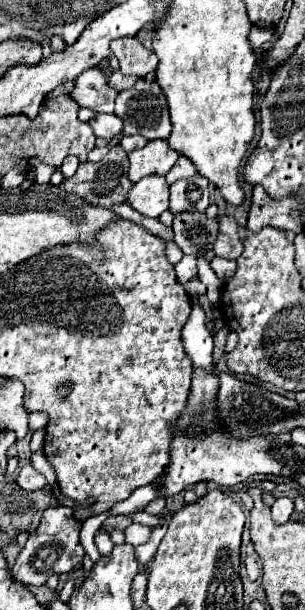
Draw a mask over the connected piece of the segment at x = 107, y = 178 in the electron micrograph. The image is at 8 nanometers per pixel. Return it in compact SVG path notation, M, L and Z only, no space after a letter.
M115 145L109 149L109 153L99 161L99 163L81 163L77 173L63 181L61 187L67 191L67 193L75 193L79 195L81 199L85 199L89 205L97 205L97 207L107 207L111 209L113 205L119 205L125 201L127 193L131 191L131 183L129 183L129 177L127 177L127 171L129 171L129 159L127 159L127 153L123 151L123 147Z

